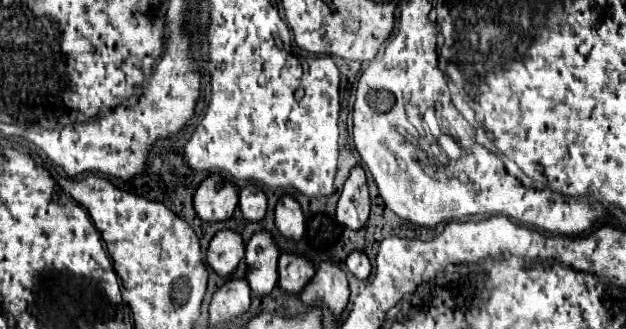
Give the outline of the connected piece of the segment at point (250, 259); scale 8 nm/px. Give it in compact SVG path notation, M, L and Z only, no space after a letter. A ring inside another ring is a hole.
M256 233L246 245L246 265L248 265L248 283L254 297L270 295L278 281L278 263L280 251L274 245L268 233Z

